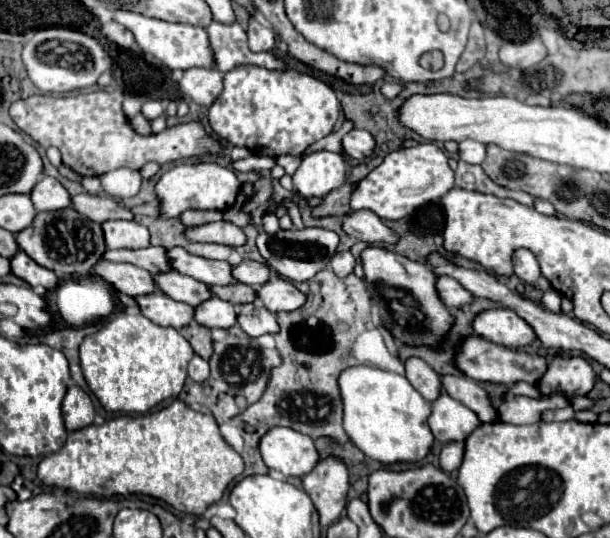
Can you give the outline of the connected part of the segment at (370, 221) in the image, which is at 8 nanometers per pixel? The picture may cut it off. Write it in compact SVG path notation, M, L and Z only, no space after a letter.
M359 210L343 218L343 230L357 240L363 240L367 244L395 244L399 242L399 234L395 234L391 228L387 228L377 214L371 214L369 210Z

